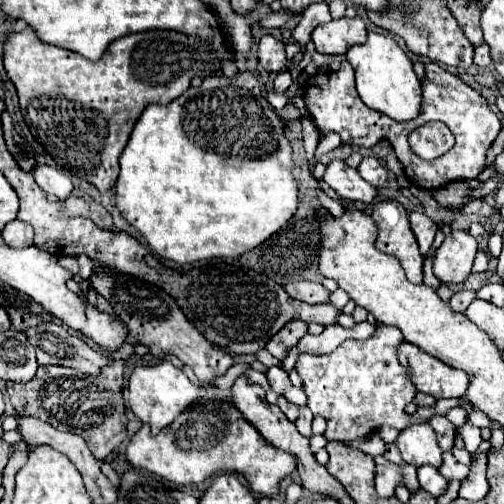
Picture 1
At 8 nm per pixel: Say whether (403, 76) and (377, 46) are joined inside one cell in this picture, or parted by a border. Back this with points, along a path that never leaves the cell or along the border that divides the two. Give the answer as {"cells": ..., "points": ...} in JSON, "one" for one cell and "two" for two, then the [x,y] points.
{"cells":"one","points":[[393,69]]}

